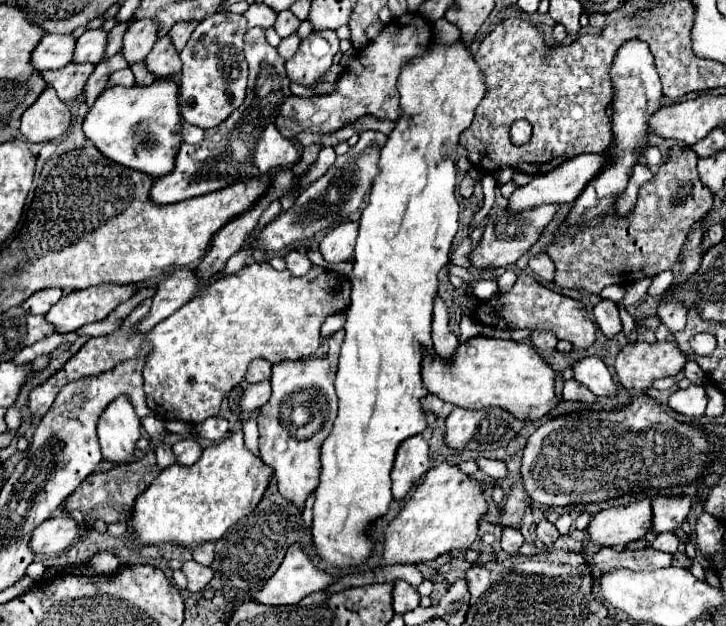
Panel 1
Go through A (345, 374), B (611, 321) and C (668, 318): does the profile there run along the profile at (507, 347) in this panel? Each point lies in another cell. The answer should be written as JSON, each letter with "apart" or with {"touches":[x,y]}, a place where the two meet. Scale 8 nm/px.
{"A":{"touches":[421,367]},"B":"apart","C":"apart"}

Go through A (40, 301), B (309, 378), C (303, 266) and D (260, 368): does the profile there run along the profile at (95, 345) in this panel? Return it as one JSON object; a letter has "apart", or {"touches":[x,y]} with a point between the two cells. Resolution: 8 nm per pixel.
{"A":"apart","B":{"touches":[295,359]},"C":{"touches":[299,276]},"D":{"touches":[254,360]}}

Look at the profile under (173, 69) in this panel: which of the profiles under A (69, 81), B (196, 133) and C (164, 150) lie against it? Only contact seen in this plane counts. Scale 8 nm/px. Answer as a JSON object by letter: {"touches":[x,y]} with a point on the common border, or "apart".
{"A":"apart","B":"apart","C":{"touches":[165,78]}}

